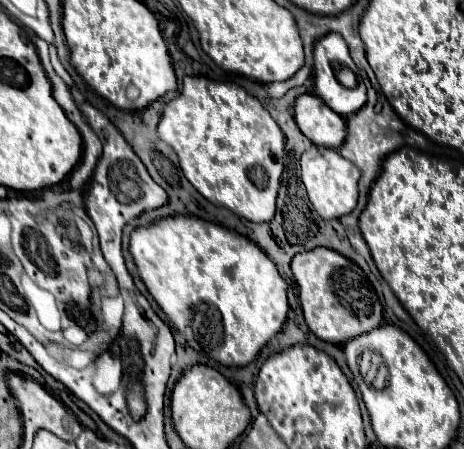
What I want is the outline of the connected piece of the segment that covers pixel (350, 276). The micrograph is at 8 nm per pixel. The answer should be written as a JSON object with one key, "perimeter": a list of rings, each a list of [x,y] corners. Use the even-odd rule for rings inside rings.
{"perimeter":[[[328,248],[308,250],[308,252],[296,254],[292,258],[292,274],[298,284],[298,298],[300,298],[300,306],[302,306],[306,324],[320,340],[332,342],[332,344],[344,344],[346,340],[366,334],[382,324],[382,306],[378,302],[378,296],[376,296],[374,288],[370,286],[366,274],[362,272],[362,268],[358,264],[354,264],[350,258],[346,258],[338,252],[332,252]]]}

